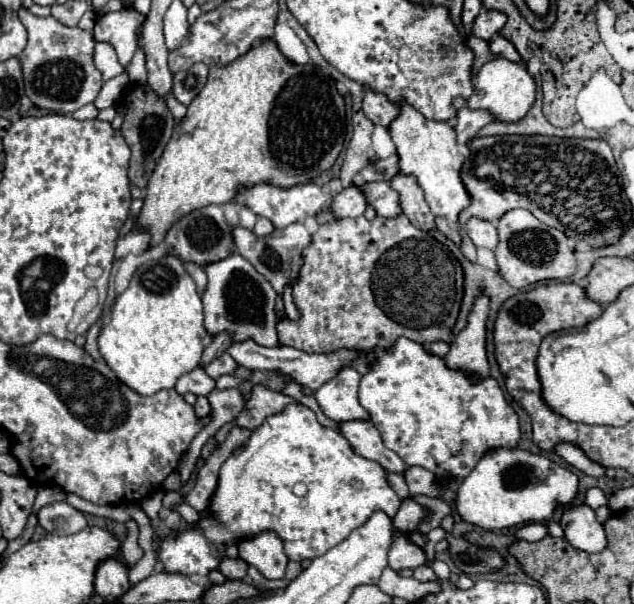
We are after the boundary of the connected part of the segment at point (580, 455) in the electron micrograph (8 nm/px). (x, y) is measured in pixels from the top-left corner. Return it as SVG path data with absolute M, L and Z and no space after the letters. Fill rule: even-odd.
M561 442L561 444L555 446L555 452L557 452L567 464L575 466L577 470L581 470L581 472L585 472L585 474L589 474L589 476L595 476L595 478L597 478L597 476L603 476L603 466L597 464L597 462L593 462L593 460L589 460L589 458L585 456L585 452L583 452L581 448L577 448L575 444Z

